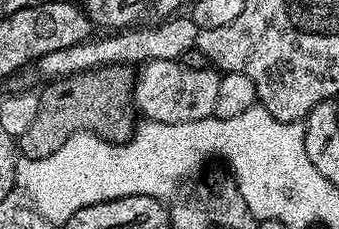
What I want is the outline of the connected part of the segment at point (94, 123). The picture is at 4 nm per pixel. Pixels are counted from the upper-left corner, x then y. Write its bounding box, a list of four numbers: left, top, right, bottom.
[16,65,136,158]

